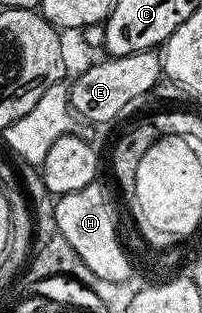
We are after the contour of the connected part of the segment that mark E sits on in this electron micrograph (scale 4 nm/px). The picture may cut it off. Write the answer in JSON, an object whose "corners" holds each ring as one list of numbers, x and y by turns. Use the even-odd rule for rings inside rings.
{"corners":[[140,50,122,58,112,56,89,66,69,89,69,104,74,115,89,122,109,122,120,110,125,110,136,98,141,98,157,81,162,81,160,57,153,50]]}

